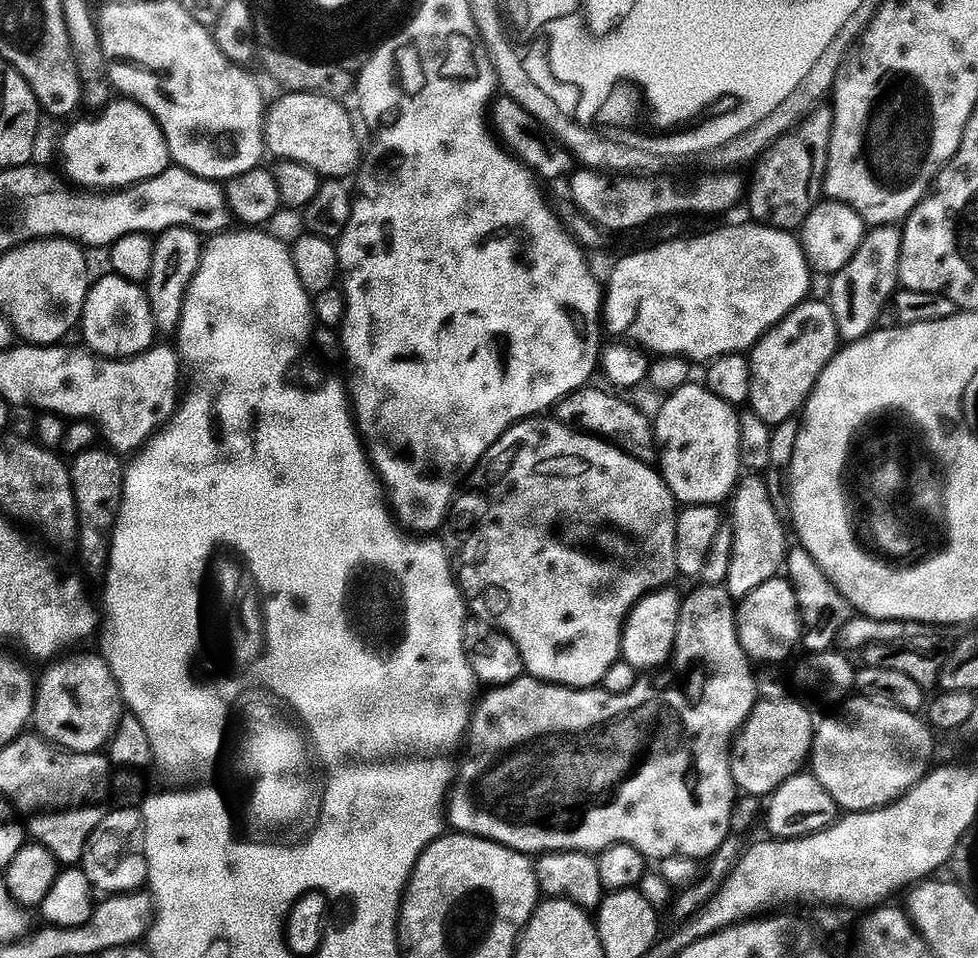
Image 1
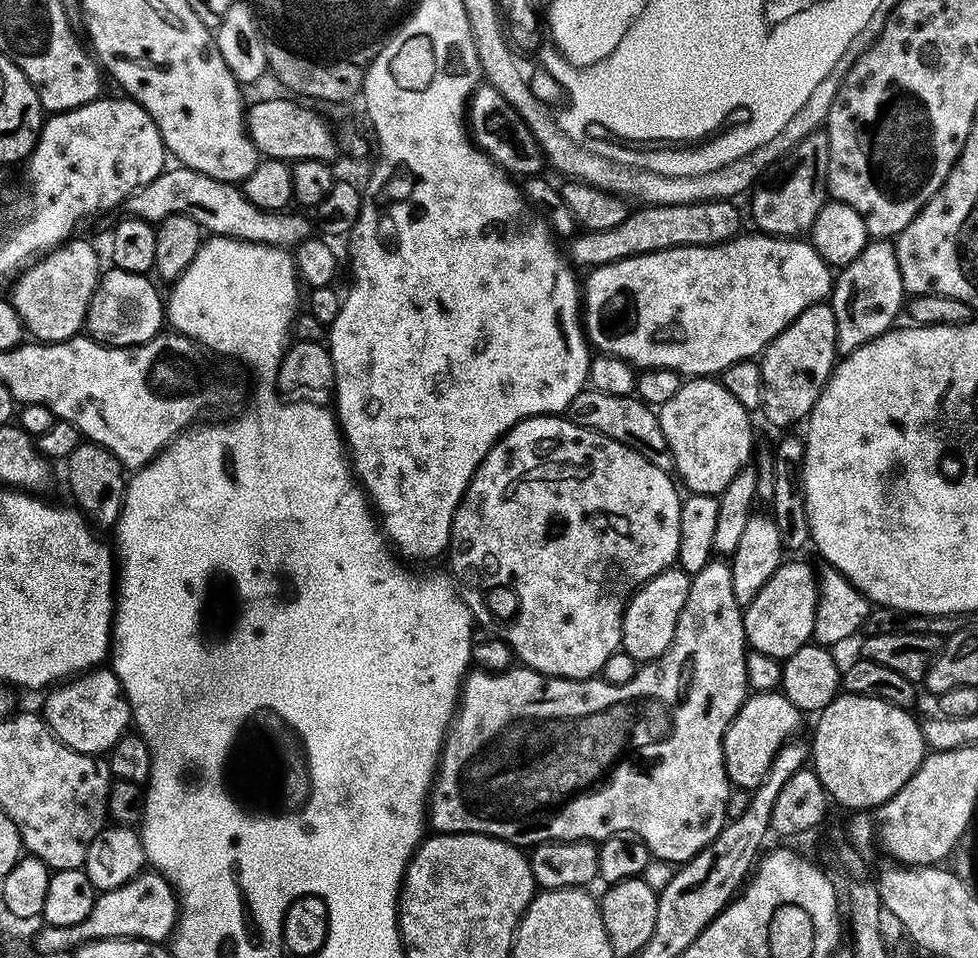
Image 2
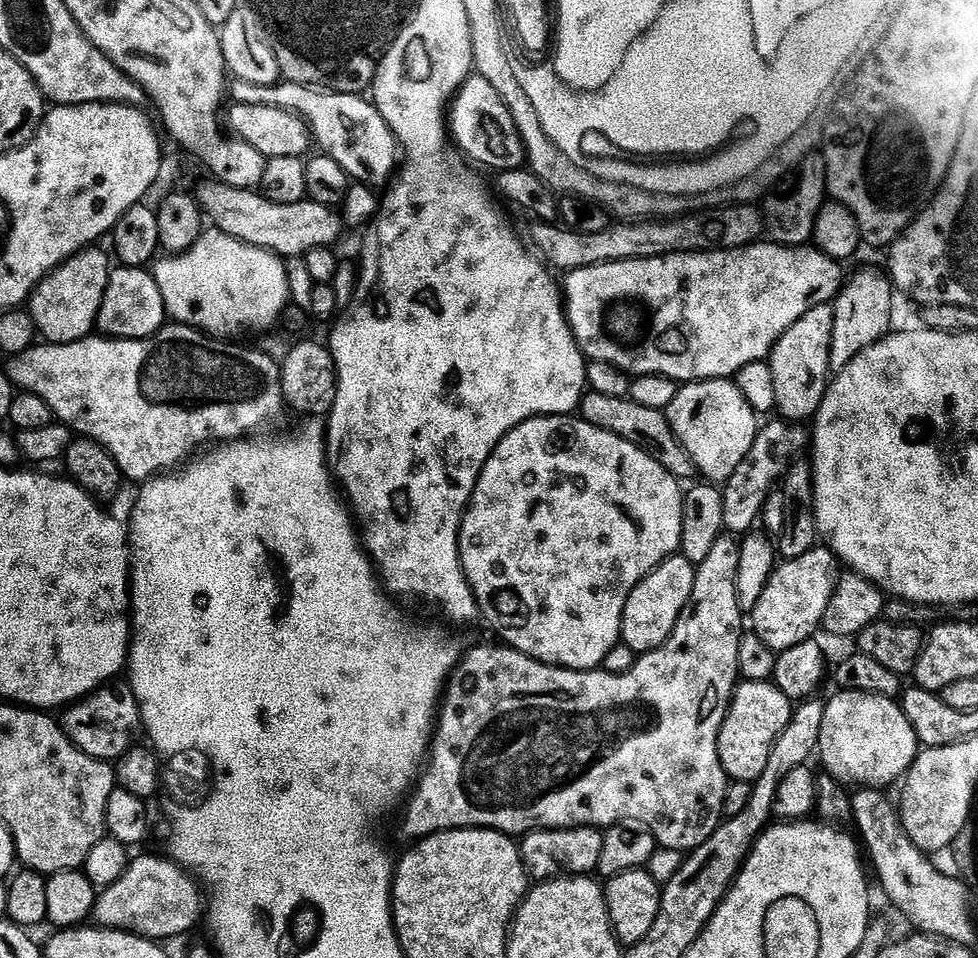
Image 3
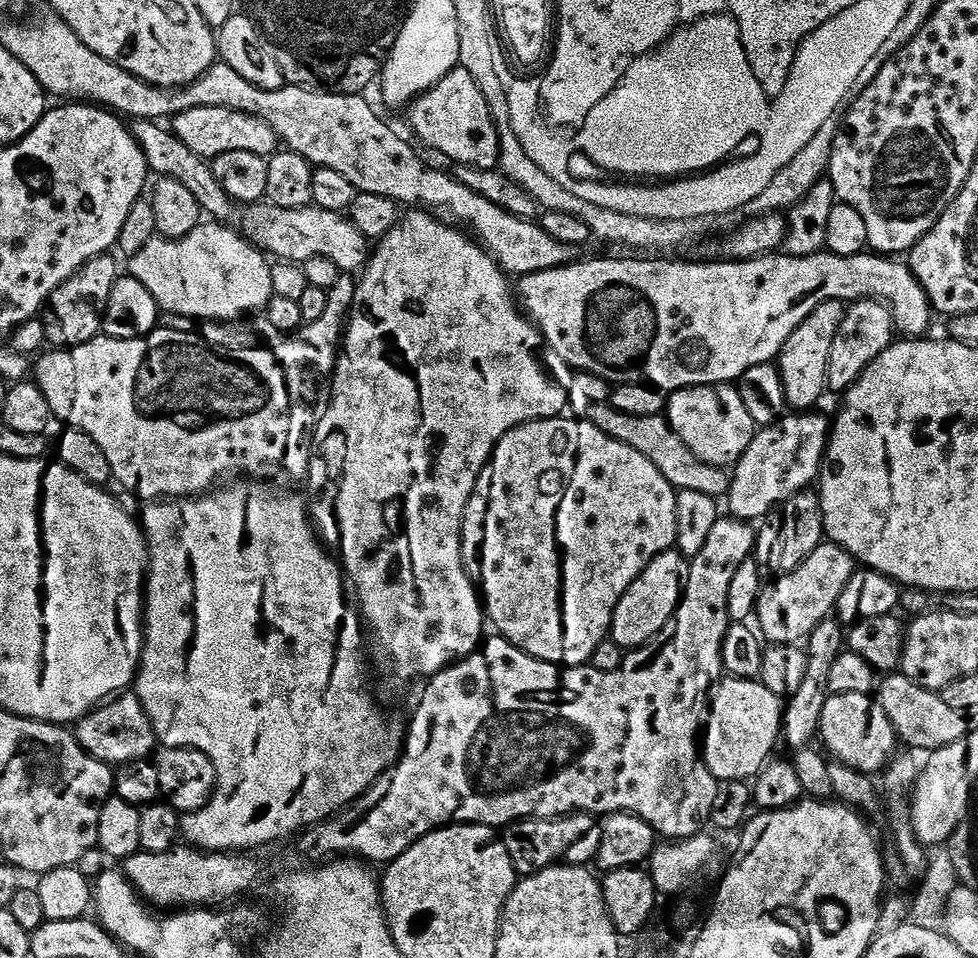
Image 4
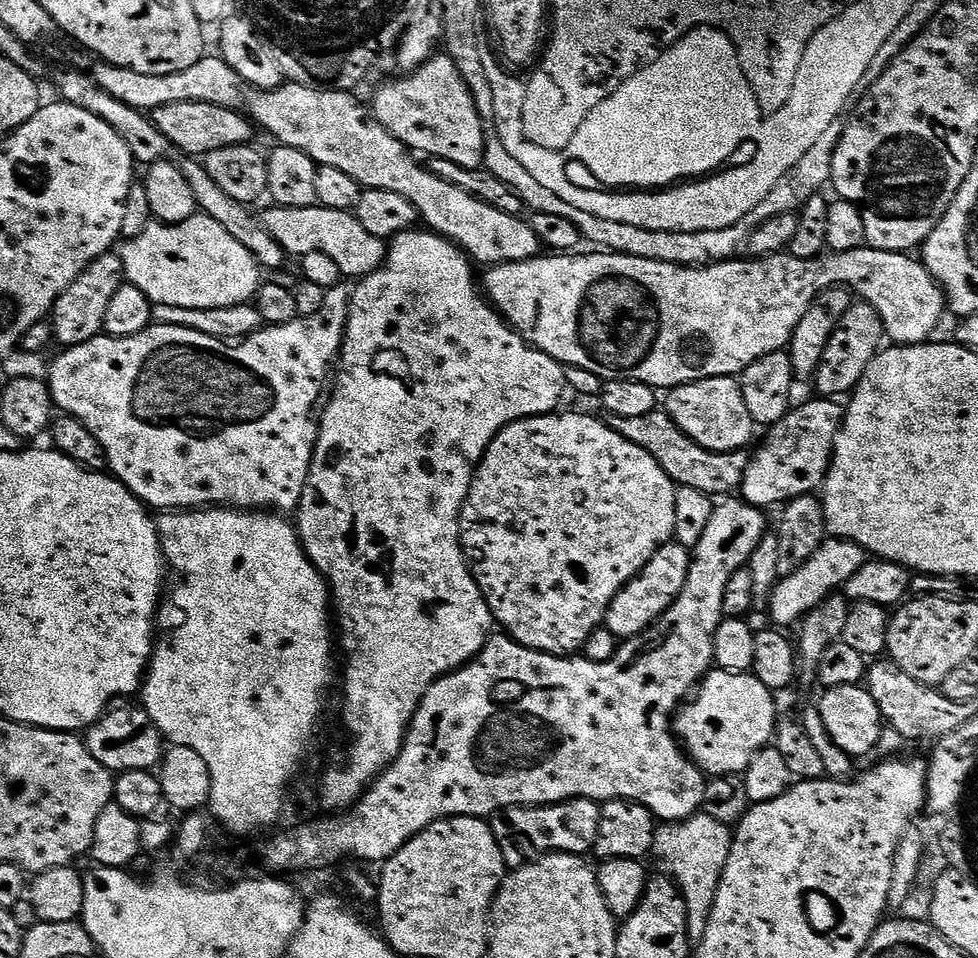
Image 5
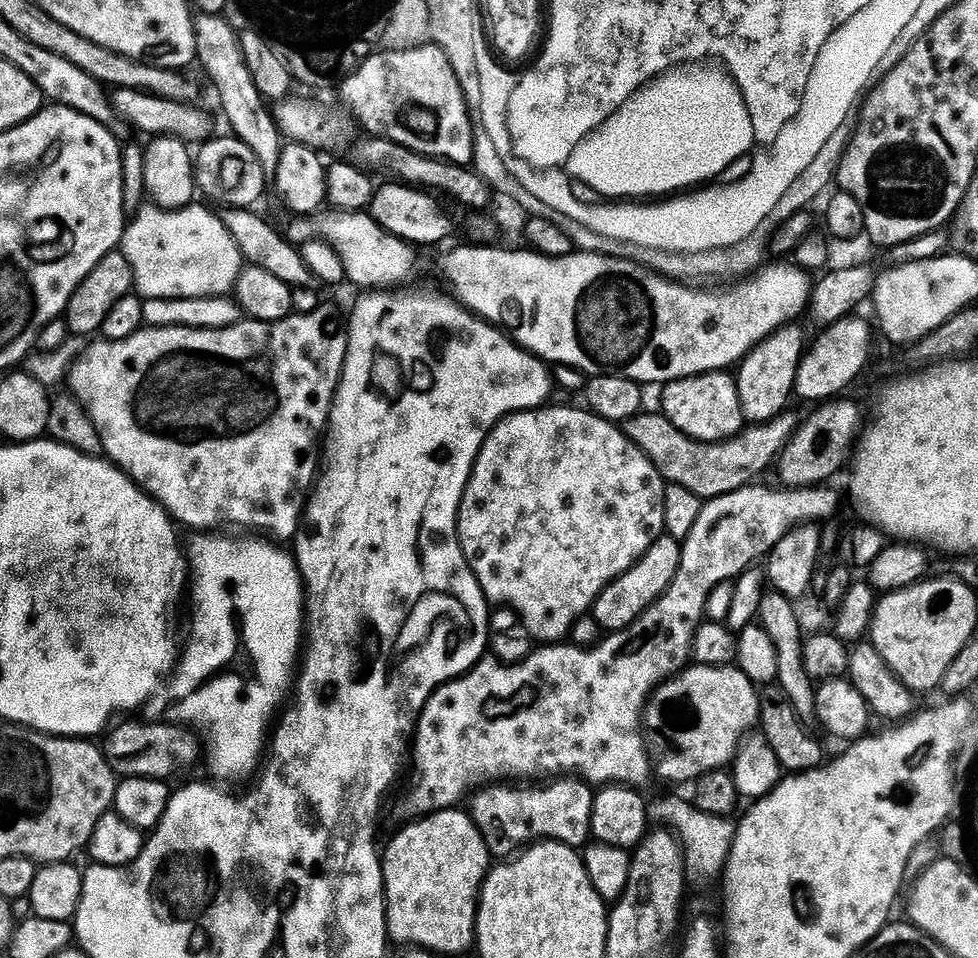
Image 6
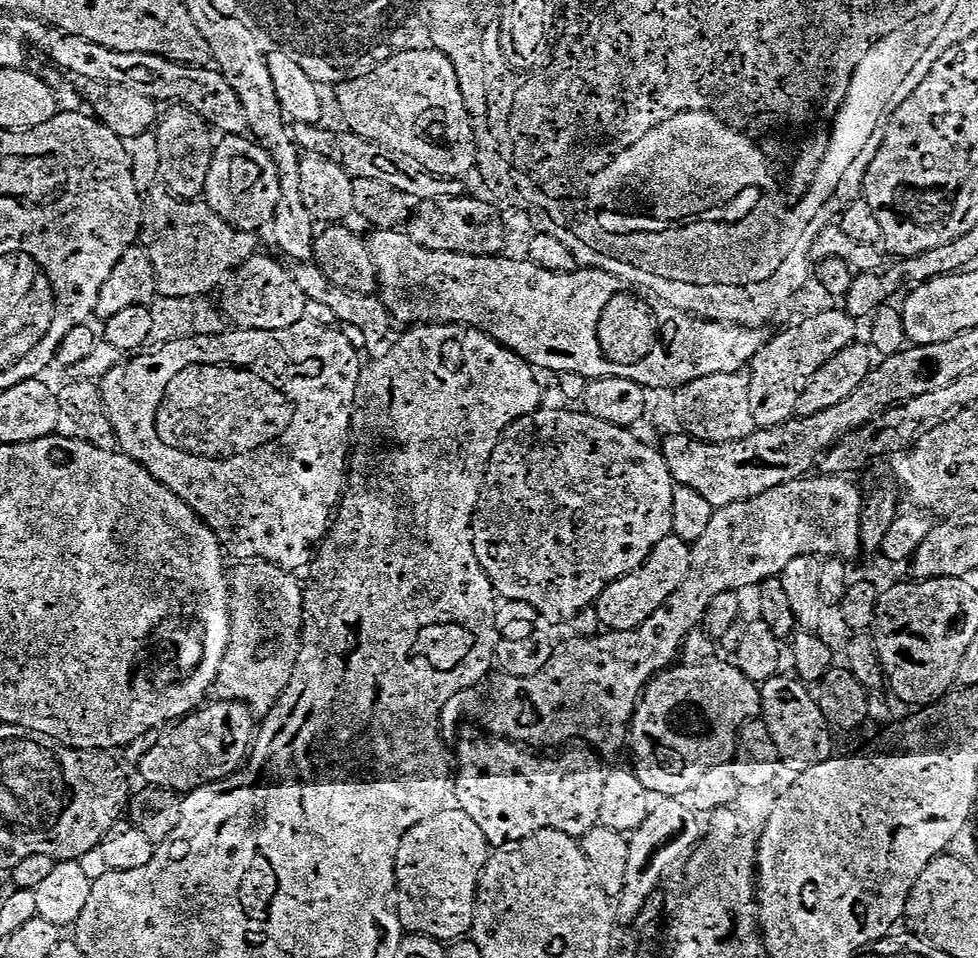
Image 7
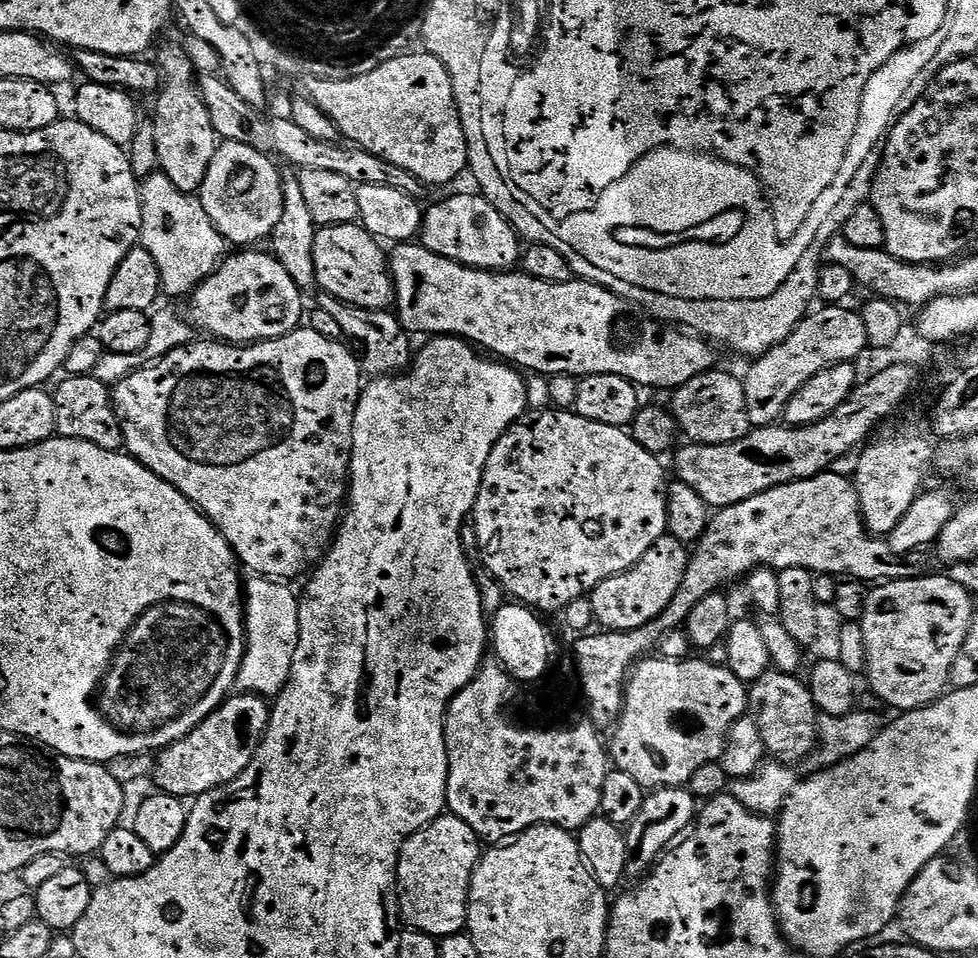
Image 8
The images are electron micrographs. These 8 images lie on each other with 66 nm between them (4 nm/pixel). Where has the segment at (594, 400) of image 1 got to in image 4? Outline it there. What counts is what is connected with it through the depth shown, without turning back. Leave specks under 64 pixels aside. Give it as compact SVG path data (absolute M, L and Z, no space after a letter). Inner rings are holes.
M611 402L588 404L586 410L588 410L586 419L594 426L598 426L598 430L602 430L602 434L606 434L610 438L638 450L638 454L650 458L650 462L654 462L654 466L658 466L658 470L666 478L666 482L670 482L673 488L680 492L698 490L707 496L727 497L728 487L732 484L729 469L708 464L698 454L694 454L694 450L690 450L690 446L686 446L686 442L682 442L682 438L678 438L678 434L668 425L667 419L663 415L626 414L622 410L618 410Z

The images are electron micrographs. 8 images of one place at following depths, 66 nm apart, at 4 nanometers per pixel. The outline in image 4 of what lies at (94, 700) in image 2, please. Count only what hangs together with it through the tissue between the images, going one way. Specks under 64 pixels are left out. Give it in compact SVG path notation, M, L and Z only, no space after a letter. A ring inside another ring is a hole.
M120 694L85 714L75 725L77 742L94 758L109 766L147 760L157 751L158 741L142 702L134 694Z

